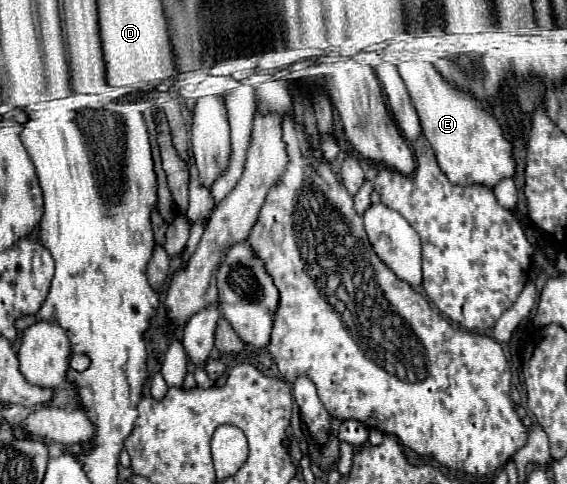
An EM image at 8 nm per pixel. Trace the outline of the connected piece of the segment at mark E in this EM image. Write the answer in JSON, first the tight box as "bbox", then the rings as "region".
{"bbox":[398,61,516,189],"region":[[[426,61],[402,63],[398,65],[398,71],[414,99],[422,133],[430,141],[438,165],[454,185],[484,185],[492,189],[502,179],[516,175],[512,143],[504,137],[496,117],[488,113],[474,95],[450,85],[432,63]]]}

